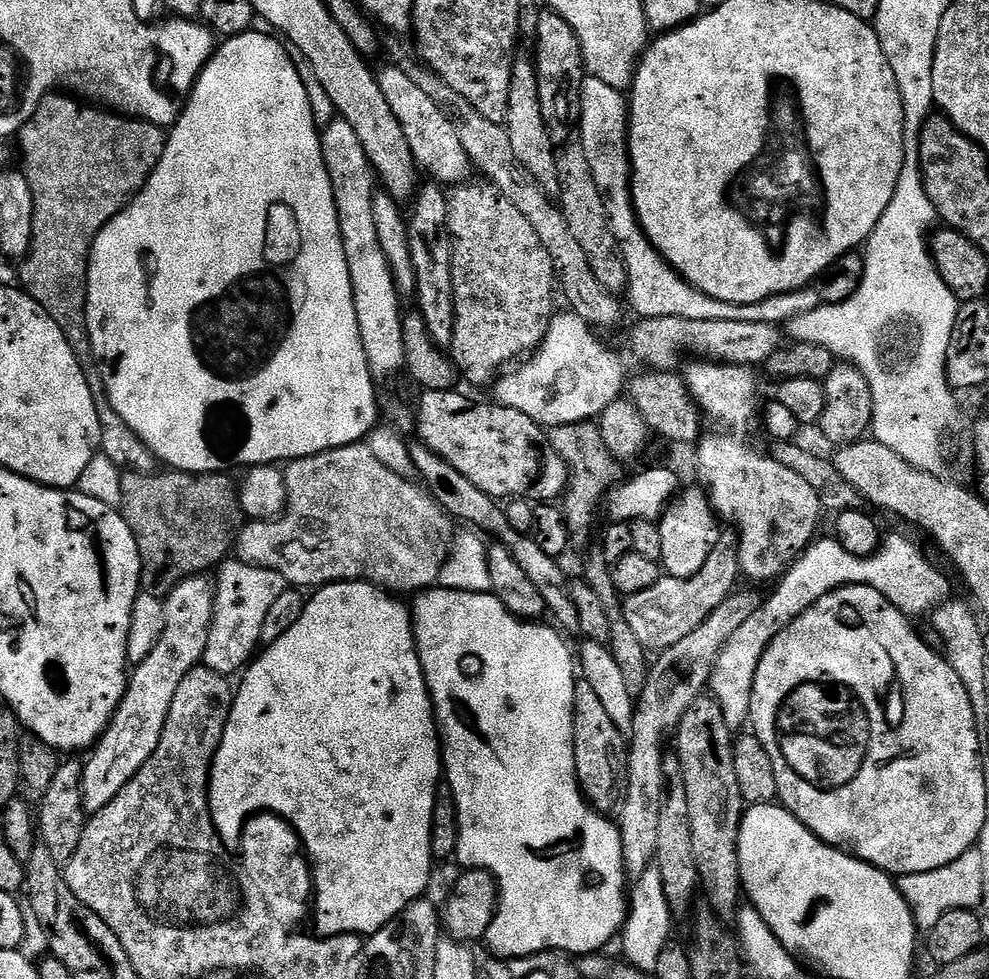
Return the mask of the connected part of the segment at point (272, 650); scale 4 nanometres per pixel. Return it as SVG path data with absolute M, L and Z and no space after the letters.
M350 580L350 581L347 581L347 582L341 582L341 583L338 583L338 584L325 584L325 585L324 585L324 587L323 587L323 588L321 588L321 589L319 589L319 590L316 590L316 591L313 591L313 592L312 592L312 593L311 593L311 596L310 596L310 599L309 599L309 600L308 600L308 601L307 601L307 603L305 603L305 606L304 606L304 608L303 608L303 610L301 610L301 612L300 612L300 617L299 617L299 618L298 618L298 622L294 622L294 626L290 626L290 630L286 630L286 634L282 634L282 638L278 638L278 639L277 639L277 640L276 640L276 641L275 641L275 642L274 642L274 643L273 643L273 644L269 644L269 645L267 645L267 647L265 647L265 648L264 648L264 649L263 649L263 651L264 651L264 653L262 653L262 652L263 652L263 651L261 651L261 652L260 652L260 653L259 653L259 655L257 655L257 656L256 656L256 657L255 657L255 659L253 659L253 660L252 660L252 661L251 661L251 663L249 663L249 664L248 664L248 665L247 665L247 667L245 667L245 668L244 668L244 669L243 669L243 672L242 672L242 677L243 677L243 676L244 676L244 681L242 681L242 682L241 682L241 684L240 684L240 688L239 688L239 684L238 684L238 687L237 687L237 688L236 688L236 689L235 689L235 692L234 692L234 695L233 695L233 697L232 697L232 709L230 709L230 710L229 710L229 711L228 711L228 721L227 721L227 722L226 722L226 726L225 726L225 727L224 727L224 733L223 733L223 734L222 734L222 742L221 742L221 743L220 743L220 745L219 745L219 746L218 746L218 750L217 750L217 751L216 751L216 756L215 756L215 758L213 758L213 759L212 759L212 774L211 774L211 776L209 776L209 777L208 777L208 808L209 808L209 810L211 810L211 811L212 811L212 824L213 824L213 825L214 825L214 826L215 826L215 827L216 827L216 834L217 834L217 836L219 836L219 838L220 838L220 841L222 841L222 842L223 842L223 844L225 844L225 846L227 846L227 847L228 847L228 848L229 848L229 850L236 850L236 849L239 849L239 846L240 846L240 839L241 839L241 838L242 838L242 834L243 834L243 833L244 833L244 823L245 823L245 822L246 822L246 821L247 821L247 820L250 820L250 819L252 819L252 817L253 817L253 816L255 816L255 815L257 815L257 814L259 814L259 813L262 813L262 812L273 812L273 813L274 813L274 815L275 815L275 816L281 816L281 817L282 817L282 819L284 819L284 821L285 821L285 822L287 822L287 823L288 823L288 824L289 824L289 825L290 825L290 827L292 827L292 829L294 829L294 831L295 831L295 832L296 832L296 833L297 833L297 834L299 834L299 836L300 836L300 843L301 843L301 844L303 844L303 846L304 846L304 851L305 851L305 853L306 853L306 855L307 855L307 857L308 857L308 863L309 863L309 865L310 865L310 867L311 867L311 870L312 870L312 883L313 883L313 885L314 885L314 916L317 916L317 918L318 918L318 919L320 919L320 921L318 921L318 922L317 922L317 924L316 924L316 929L314 929L314 932L315 932L315 935L316 935L316 936L317 936L317 937L320 937L320 938L323 938L323 937L325 937L325 936L339 936L339 935L341 935L341 934L343 934L343 935L345 935L345 936L358 936L358 937L361 937L361 938L367 938L367 937L369 937L369 936L372 936L372 935L373 935L373 934L374 934L374 933L376 933L376 932L377 932L377 931L378 931L378 930L382 930L382 929L383 929L383 928L384 928L384 927L385 927L385 926L387 926L387 924L388 924L388 923L390 923L390 922L391 922L391 920L395 920L395 919L397 919L397 917L399 917L399 915L400 915L400 913L402 913L402 912L404 912L404 911L405 911L405 910L406 910L406 909L407 909L407 908L408 908L408 907L409 907L409 906L410 906L410 905L411 905L411 904L412 904L412 903L413 903L413 902L415 902L415 901L416 901L416 900L418 900L418 899L421 899L421 897L423 897L423 896L424 896L424 895L425 895L425 893L427 893L427 892L424 892L424 891L426 891L426 890L427 890L427 888L428 888L428 883L430 883L430 882L431 882L431 880L434 880L434 866L433 866L433 870L432 870L432 815L434 815L434 814L435 814L435 812L436 812L436 787L438 787L438 786L439 786L439 784L440 784L440 787L441 787L441 784L442 784L442 749L441 749L441 747L440 747L440 729L439 729L439 728L437 728L437 727L436 727L436 711L434 711L434 709L432 709L432 696L431 696L431 695L430 695L430 694L429 694L429 693L428 693L428 683L427 683L427 682L426 682L426 678L425 678L425 677L424 677L424 671L423 671L423 670L422 670L422 662L421 662L421 661L420 661L420 659L419 659L419 658L418 658L418 650L417 650L417 649L416 649L416 635L415 635L415 634L414 634L414 630L413 630L413 629L412 629L412 613L411 613L411 611L410 611L410 608L409 608L409 605L408 605L408 604L407 604L407 603L405 603L405 604L403 604L403 602L402 602L402 601L400 601L400 600L403 600L403 599L400 599L400 598L397 598L397 597L396 597L396 596L395 596L395 595L392 595L392 594L389 594L389 593L388 593L388 592L387 592L387 591L385 591L385 589L383 589L383 588L377 588L377 587L376 587L376 585L374 585L374 584L366 584L366 583L364 583L364 581L363 581L363 580Z

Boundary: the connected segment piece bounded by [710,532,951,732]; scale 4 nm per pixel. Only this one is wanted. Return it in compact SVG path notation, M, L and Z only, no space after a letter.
M900 532L887 534L879 548L869 556L856 556L832 536L817 539L789 565L788 570L775 585L776 590L765 597L764 604L750 616L728 639L716 659L712 670L710 690L720 704L726 724L738 732L749 723L750 699L753 698L754 674L758 662L774 637L820 600L828 592L846 585L862 584L878 590L884 598L909 618L931 613L939 603L950 595L950 584L943 572L938 570L921 548Z

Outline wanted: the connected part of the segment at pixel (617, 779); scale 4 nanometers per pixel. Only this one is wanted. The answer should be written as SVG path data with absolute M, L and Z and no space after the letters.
M585 682L576 685L576 705L574 706L574 758L576 759L576 773L580 779L580 788L584 791L589 804L605 816L615 817L624 805L626 790L628 789L628 744L625 733L620 732L613 719L606 714L601 699L594 694L593 687Z

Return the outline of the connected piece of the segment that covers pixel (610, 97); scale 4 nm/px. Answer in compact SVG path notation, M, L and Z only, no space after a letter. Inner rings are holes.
M591 74L585 75L580 87L580 114L578 117L578 143L584 148L586 160L590 164L590 171L601 192L602 202L605 204L606 214L609 218L610 230L613 231L617 245L620 247L621 258L624 259L625 270L628 272L628 304L640 318L662 318L663 316L677 316L687 320L705 320L718 322L719 320L733 320L734 322L754 322L755 324L774 324L792 320L810 311L812 307L819 307L822 297L815 292L812 286L800 288L784 295L772 296L758 304L736 305L715 300L698 291L690 285L660 256L654 245L644 235L643 229L637 220L635 206L632 205L632 188L630 185L630 165L628 162L628 102L625 93L614 86L606 86L602 78Z

